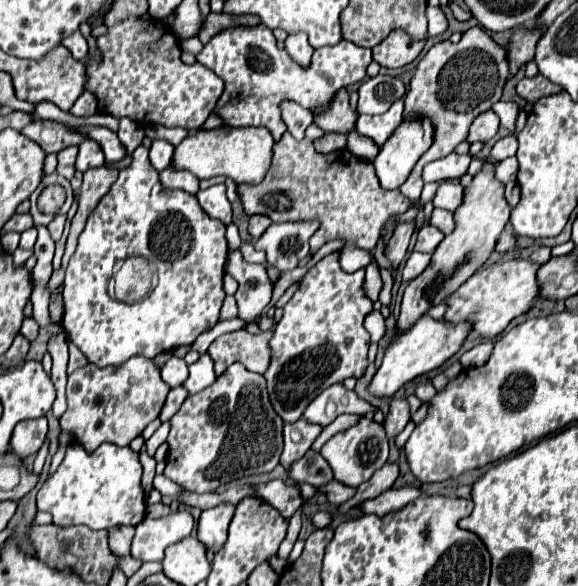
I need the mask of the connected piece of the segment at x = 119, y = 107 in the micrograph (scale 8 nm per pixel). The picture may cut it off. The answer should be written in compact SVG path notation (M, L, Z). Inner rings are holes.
M129 16L117 24L113 24L107 34L97 38L97 50L99 50L99 60L91 58L91 54L85 60L85 72L87 72L87 82L85 90L95 94L99 102L99 112L111 114L115 118L131 118L133 122L141 126L151 126L151 124L161 124L167 128L181 126L187 130L197 130L203 124L203 116L209 116L223 94L223 82L217 74L209 72L205 66L199 62L195 64L185 64L181 60L181 46L179 38L173 34L169 26L161 20L139 20L137 16Z

